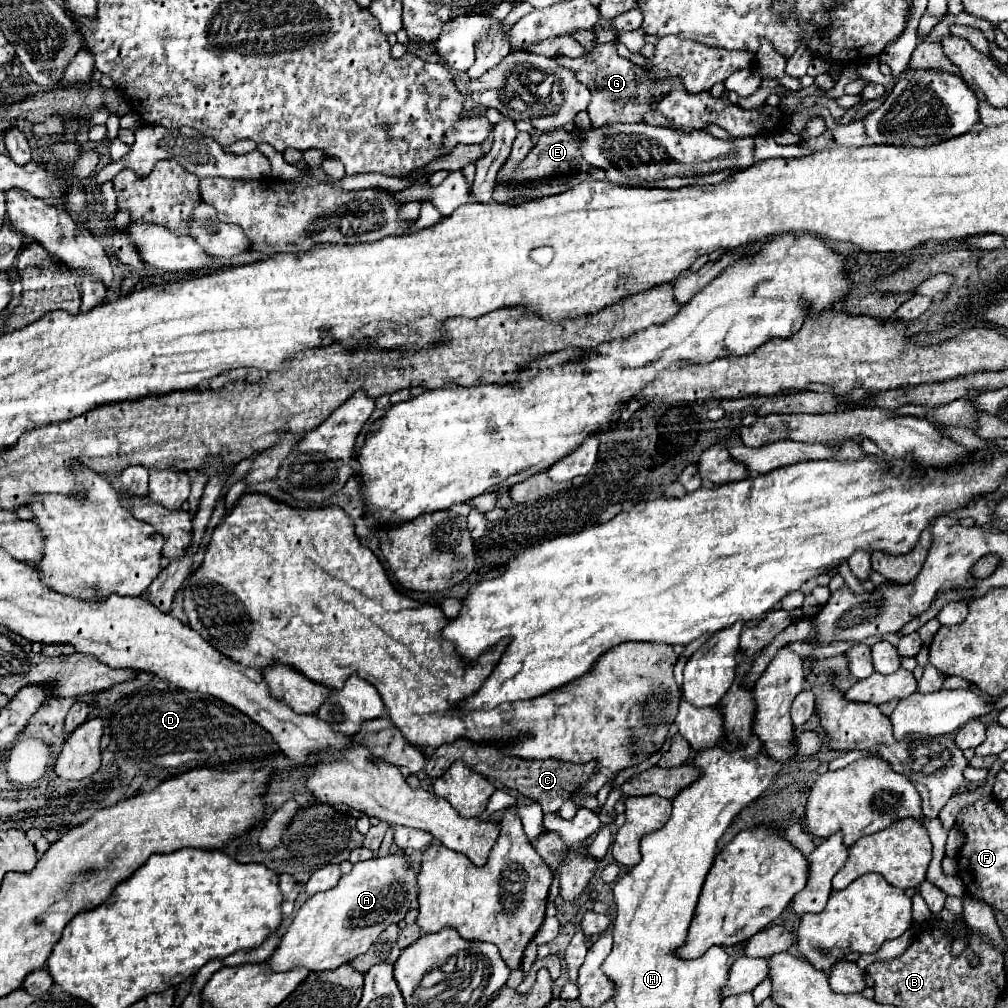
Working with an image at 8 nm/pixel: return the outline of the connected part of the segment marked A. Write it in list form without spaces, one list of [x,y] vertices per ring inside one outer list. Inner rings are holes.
[[[399,854],[359,862],[349,874],[341,876],[337,886],[311,896],[297,910],[297,916],[265,964],[273,972],[293,968],[307,968],[311,972],[335,970],[367,952],[389,924],[403,920],[413,900],[417,900],[417,874]]]

